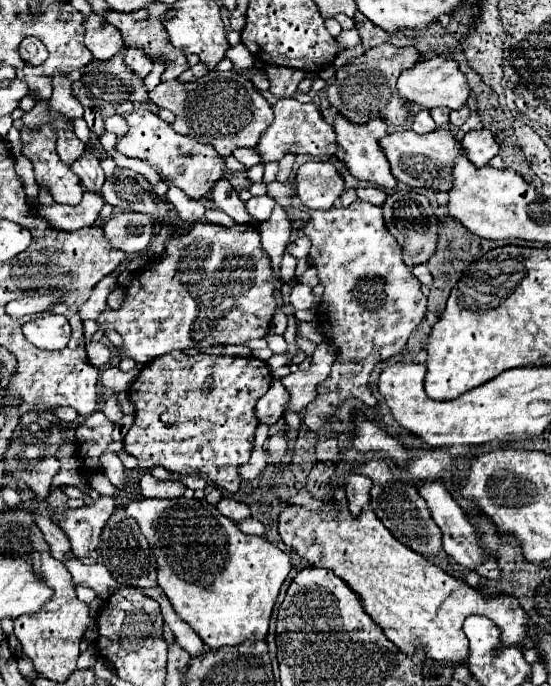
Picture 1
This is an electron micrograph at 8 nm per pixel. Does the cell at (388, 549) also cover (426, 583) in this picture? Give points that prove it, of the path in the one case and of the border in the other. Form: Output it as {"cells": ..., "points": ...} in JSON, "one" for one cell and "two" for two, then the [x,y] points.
{"cells":"one","points":[[425,584]]}

